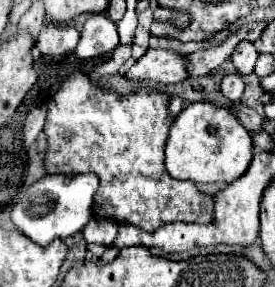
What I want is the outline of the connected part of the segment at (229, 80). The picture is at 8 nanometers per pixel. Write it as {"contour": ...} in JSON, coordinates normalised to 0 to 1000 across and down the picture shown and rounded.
{"contour":[[[822,261],[807,275],[807,324],[822,331],[822,345],[865,359],[880,324],[887,324],[887,282],[873,261]]]}

